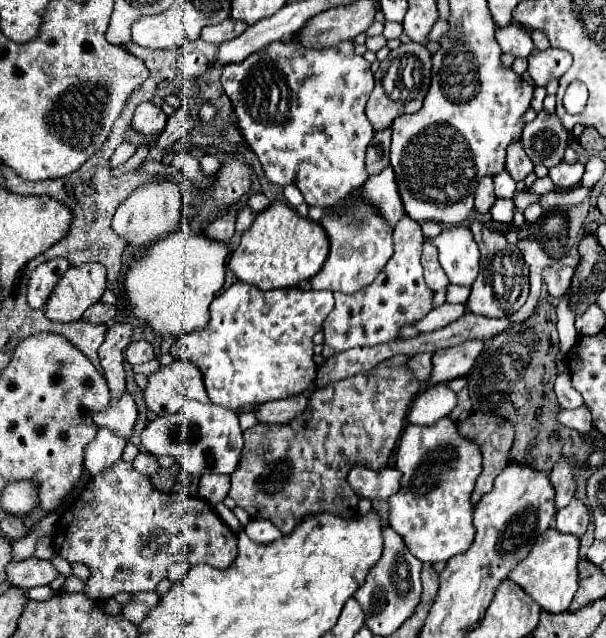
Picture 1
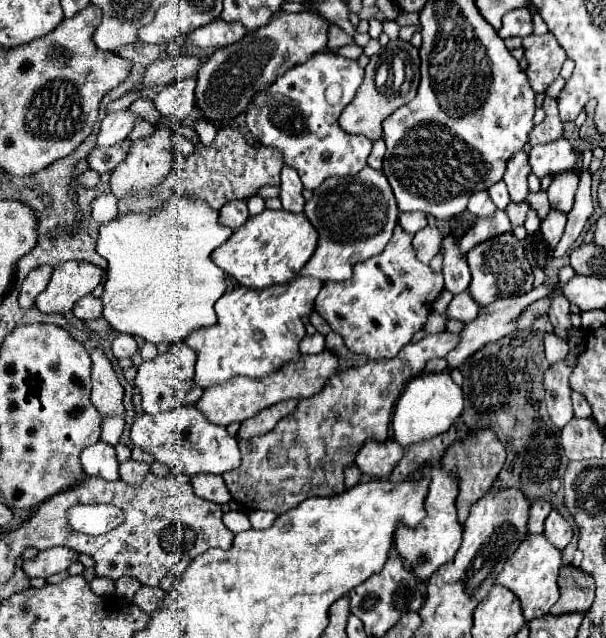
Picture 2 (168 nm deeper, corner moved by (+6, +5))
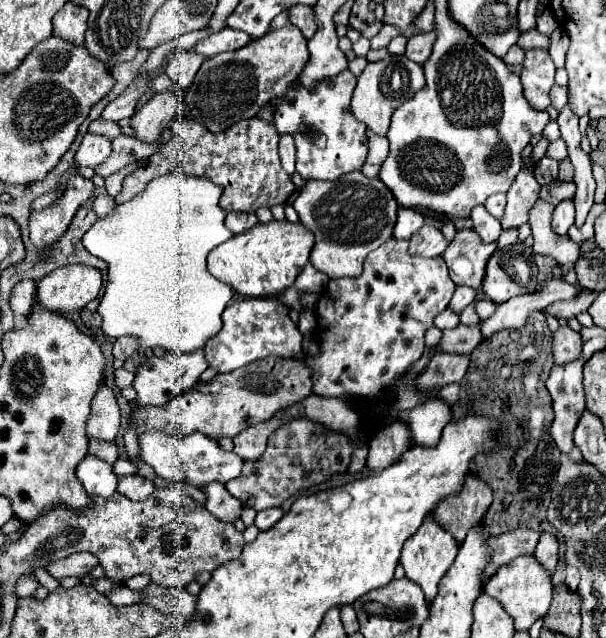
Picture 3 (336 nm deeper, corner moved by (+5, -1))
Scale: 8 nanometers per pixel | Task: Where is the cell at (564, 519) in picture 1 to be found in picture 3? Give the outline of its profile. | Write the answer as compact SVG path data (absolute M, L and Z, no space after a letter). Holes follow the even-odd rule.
M540 533L540 541L536 547L536 559L540 559L540 563L544 563L544 567L548 567L548 571L552 573L554 567L558 565L558 537L552 533Z

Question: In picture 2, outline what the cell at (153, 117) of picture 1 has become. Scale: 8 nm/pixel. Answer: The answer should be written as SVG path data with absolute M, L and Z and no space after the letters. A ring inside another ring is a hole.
M117 111L117 113L105 115L105 119L101 121L101 129L97 133L97 147L111 147L123 141L133 129L135 119L139 117L129 111Z

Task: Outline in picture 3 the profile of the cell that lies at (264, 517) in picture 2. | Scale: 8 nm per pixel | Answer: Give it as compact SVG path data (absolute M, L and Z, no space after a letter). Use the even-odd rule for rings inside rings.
M272 507L272 509L264 509L264 511L258 511L256 515L256 521L254 525L260 529L260 531L268 531L270 527L274 527L276 521L280 521L284 515L284 511L280 507Z

